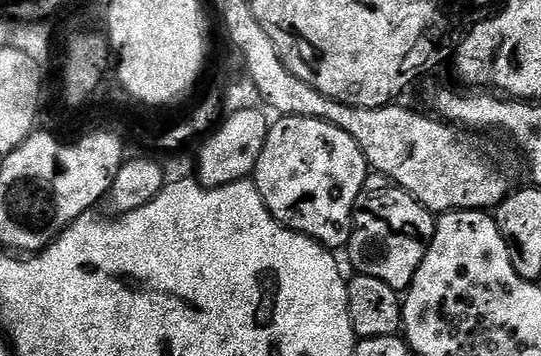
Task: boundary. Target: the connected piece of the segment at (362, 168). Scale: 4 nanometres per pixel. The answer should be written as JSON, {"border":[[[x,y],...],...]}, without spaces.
{"border":[[[288,115],[277,121],[279,123],[270,123],[270,132],[264,141],[260,161],[256,161],[256,169],[252,176],[252,182],[256,185],[264,205],[277,223],[315,239],[327,249],[345,248],[350,242],[354,224],[356,197],[368,174],[368,164],[360,145],[356,145],[356,141],[348,137],[344,129],[319,119]]]}

